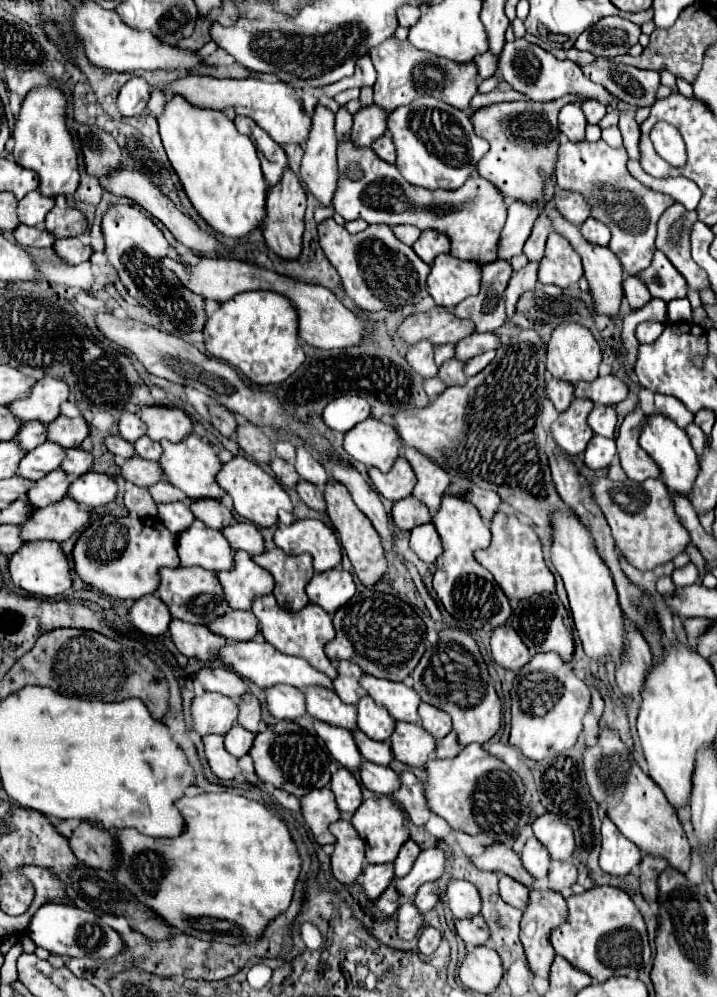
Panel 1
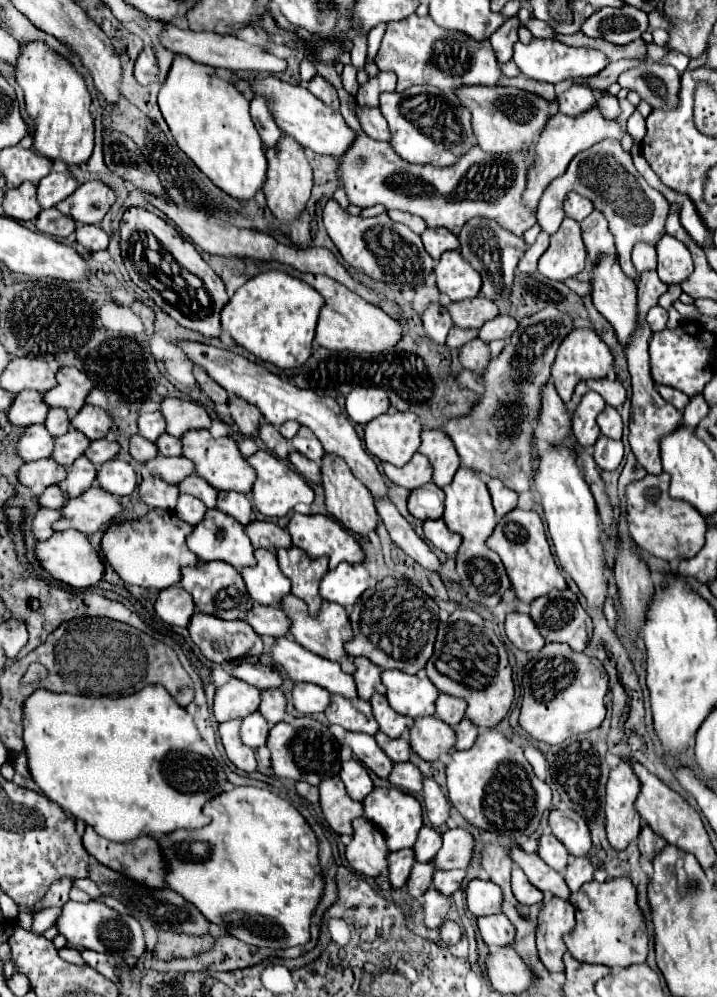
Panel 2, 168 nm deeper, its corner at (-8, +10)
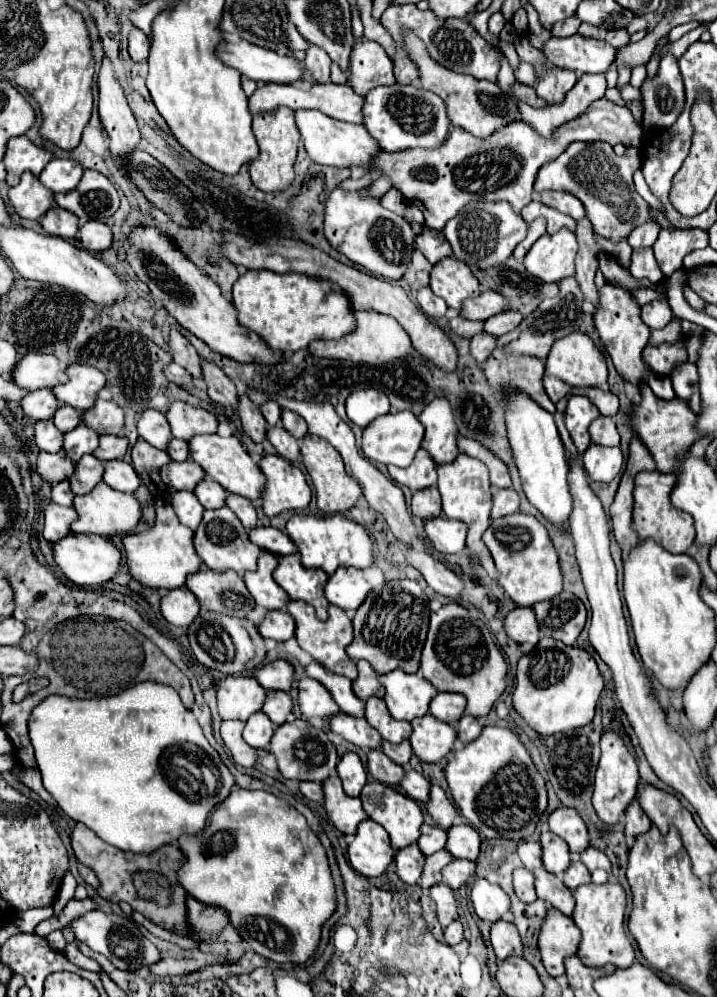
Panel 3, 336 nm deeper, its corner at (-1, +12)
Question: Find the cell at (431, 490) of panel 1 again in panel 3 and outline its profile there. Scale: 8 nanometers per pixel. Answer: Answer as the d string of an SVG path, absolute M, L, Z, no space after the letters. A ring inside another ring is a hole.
M433 399L419 415L419 421L425 427L425 437L423 437L421 447L433 457L437 465L453 463L459 451L457 451L457 441L455 441L457 427L453 421L449 401Z

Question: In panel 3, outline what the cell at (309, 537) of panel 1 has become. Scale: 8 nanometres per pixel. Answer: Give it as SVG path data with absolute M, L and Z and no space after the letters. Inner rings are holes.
M293 515L287 521L287 535L297 545L301 563L305 567L321 567L327 575L331 575L341 565L365 569L373 563L373 547L367 531L345 515Z

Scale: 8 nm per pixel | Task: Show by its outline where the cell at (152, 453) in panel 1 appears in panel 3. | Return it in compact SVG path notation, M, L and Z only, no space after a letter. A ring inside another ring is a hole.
M171 439L169 441L169 447L167 447L167 453L171 455L173 461L185 461L189 457L189 447L187 447L187 441L181 441L181 439Z

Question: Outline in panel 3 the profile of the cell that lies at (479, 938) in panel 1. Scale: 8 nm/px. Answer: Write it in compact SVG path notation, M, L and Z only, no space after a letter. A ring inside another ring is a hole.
M503 919L491 925L491 945L495 949L497 959L507 959L511 955L523 953L523 943L517 929L513 927L513 923L507 923Z

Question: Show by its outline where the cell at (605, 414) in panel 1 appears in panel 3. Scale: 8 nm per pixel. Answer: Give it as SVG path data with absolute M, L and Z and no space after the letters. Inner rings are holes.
M597 417L589 427L591 441L597 445L619 445L619 433L611 417Z

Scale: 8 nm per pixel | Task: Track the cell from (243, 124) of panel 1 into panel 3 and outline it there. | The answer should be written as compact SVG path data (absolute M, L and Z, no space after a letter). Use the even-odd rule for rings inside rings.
M265 83L257 87L257 91L249 97L249 111L251 115L257 115L261 111L275 111L277 107L291 107L291 109L319 109L325 115L331 115L339 121L347 123L363 123L363 97L359 97L349 85L313 85L313 87L301 87L301 85L283 85L283 83Z

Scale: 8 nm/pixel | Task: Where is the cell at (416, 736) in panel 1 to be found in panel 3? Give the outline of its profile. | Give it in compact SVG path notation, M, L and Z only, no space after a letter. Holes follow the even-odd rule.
M433 715L413 719L411 727L413 733L409 741L413 753L425 763L437 763L439 759L443 759L457 739L457 731L451 725L435 719Z

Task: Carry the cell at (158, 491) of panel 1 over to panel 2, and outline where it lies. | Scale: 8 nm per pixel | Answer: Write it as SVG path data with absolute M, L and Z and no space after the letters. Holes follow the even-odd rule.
M190 475L178 487L180 487L180 493L188 493L188 495L198 497L208 509L214 509L216 507L218 491L206 479L202 481L202 477L198 477L198 475Z

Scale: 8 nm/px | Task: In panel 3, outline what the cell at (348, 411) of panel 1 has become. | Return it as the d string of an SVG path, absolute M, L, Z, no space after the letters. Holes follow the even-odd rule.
M359 389L347 397L345 407L347 407L347 417L355 425L367 427L375 417L389 413L389 399L385 393L377 389Z

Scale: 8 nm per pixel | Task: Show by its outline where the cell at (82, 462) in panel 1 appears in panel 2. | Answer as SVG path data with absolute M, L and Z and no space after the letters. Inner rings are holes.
M98 439L98 441L92 441L90 443L90 449L84 453L94 465L102 465L104 461L110 461L114 459L116 455L120 453L120 445L112 439Z

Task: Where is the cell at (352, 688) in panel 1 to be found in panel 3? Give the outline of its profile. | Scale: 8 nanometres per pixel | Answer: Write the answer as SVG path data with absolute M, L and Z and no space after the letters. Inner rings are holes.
M357 661L357 669L359 669L359 677L353 681L353 693L365 701L371 695L383 697L383 685L377 679L377 673L373 671L373 667L367 661Z

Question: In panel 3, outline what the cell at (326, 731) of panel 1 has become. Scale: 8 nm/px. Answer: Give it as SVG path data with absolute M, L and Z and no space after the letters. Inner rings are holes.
M381 749L367 751L367 769L379 783L385 785L399 785L403 777L403 767L393 763Z

